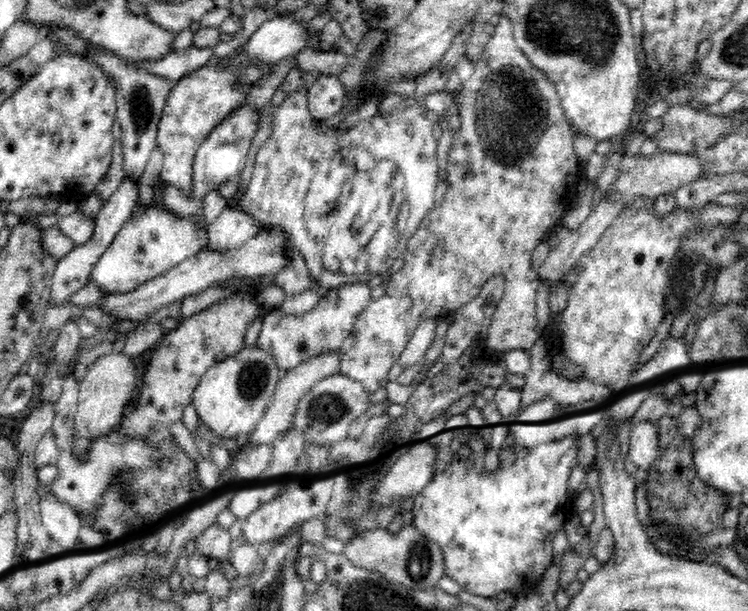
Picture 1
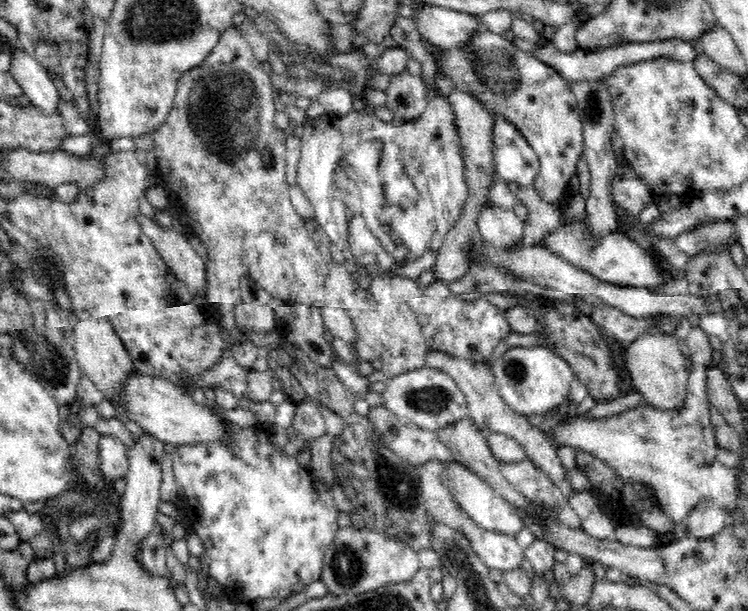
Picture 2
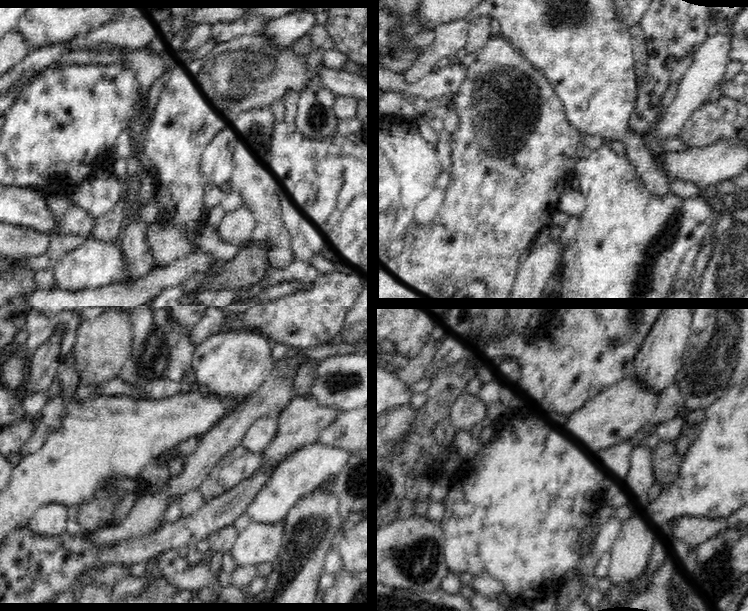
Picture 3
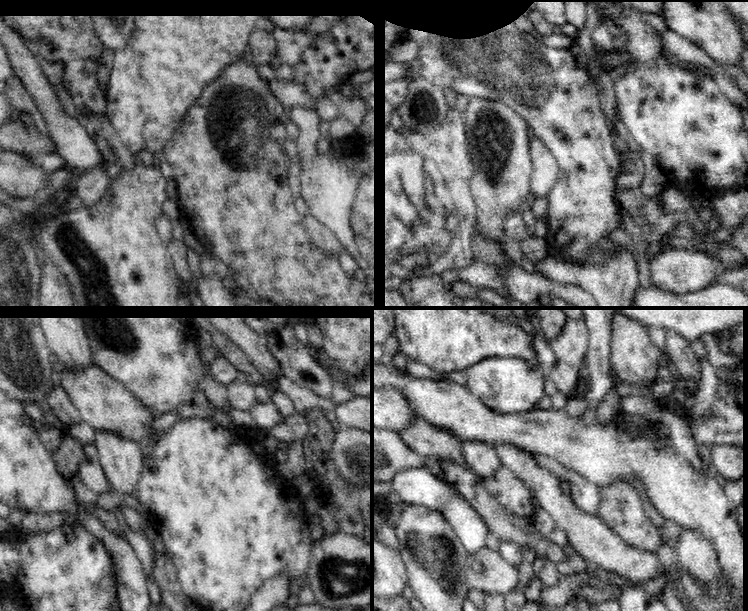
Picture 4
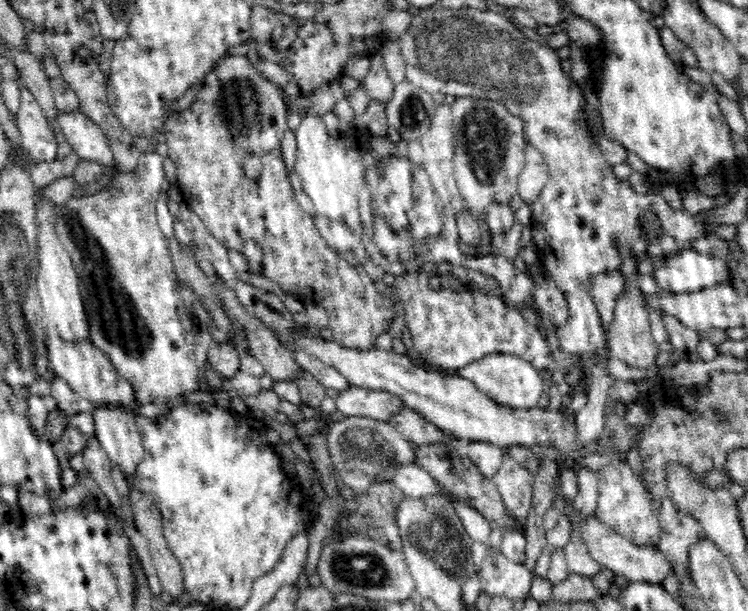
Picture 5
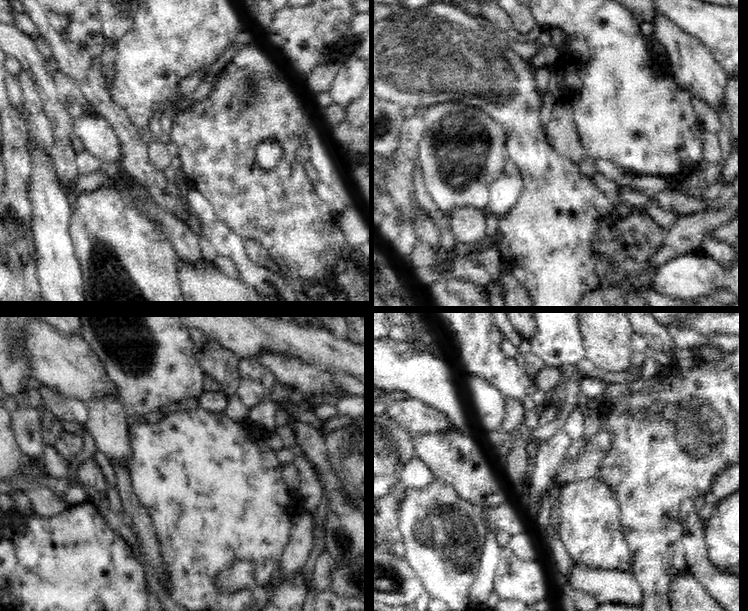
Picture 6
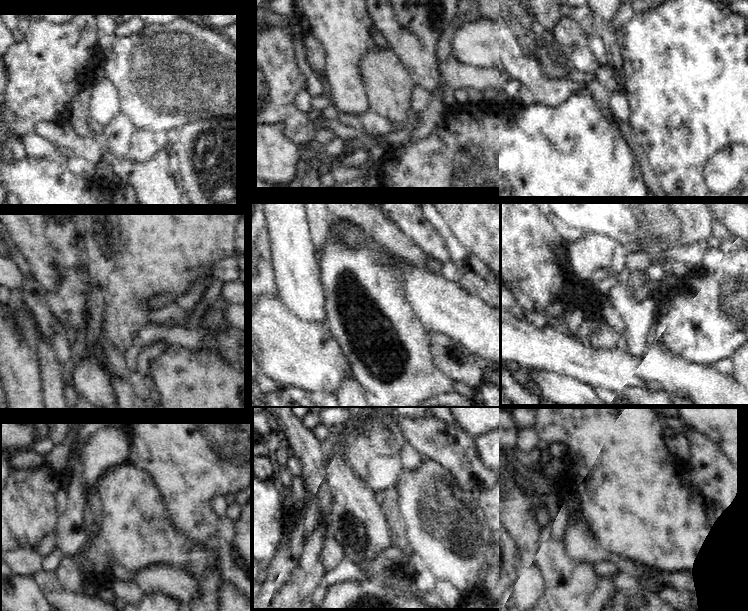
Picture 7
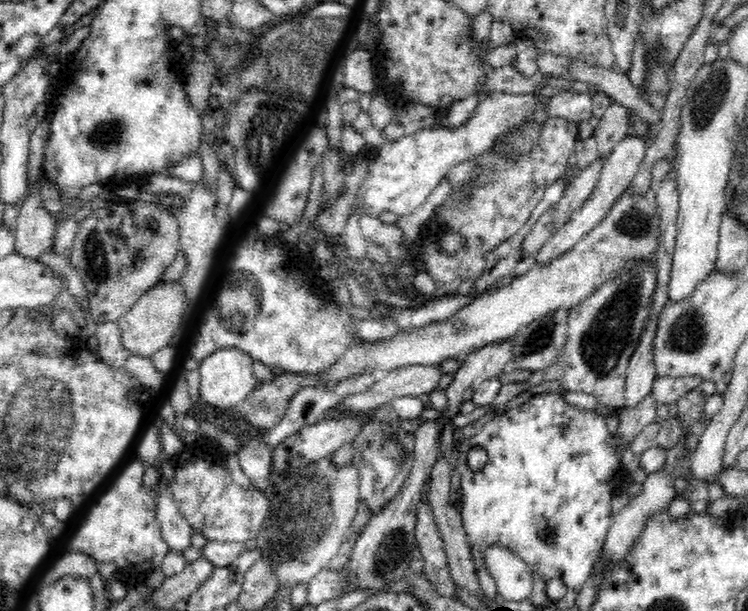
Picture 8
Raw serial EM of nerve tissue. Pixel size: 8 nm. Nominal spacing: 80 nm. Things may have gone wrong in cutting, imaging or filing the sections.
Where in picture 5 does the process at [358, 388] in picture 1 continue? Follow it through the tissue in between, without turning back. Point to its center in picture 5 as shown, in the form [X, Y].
[382, 406]

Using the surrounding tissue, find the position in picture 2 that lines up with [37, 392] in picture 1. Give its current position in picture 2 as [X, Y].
[728, 380]

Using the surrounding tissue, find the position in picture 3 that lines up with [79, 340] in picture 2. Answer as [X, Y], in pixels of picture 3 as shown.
[675, 353]

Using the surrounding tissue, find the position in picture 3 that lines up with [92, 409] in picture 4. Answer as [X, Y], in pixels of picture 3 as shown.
[643, 411]

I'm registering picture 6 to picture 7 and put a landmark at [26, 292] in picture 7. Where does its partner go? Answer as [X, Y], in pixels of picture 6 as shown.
[38, 59]

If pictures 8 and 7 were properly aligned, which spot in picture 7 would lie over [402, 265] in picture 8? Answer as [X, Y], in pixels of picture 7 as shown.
[577, 280]

